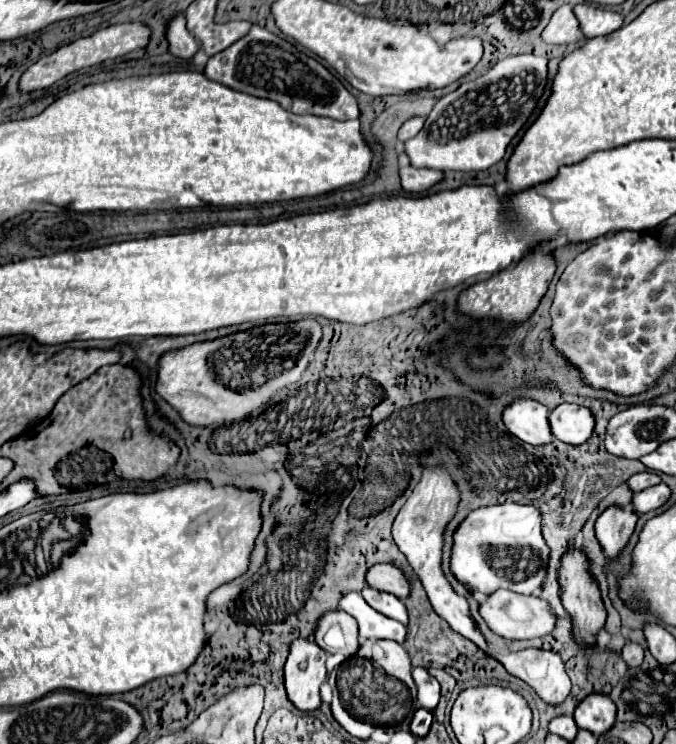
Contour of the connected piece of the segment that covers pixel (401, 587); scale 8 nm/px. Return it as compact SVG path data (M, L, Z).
M377 563L371 565L365 573L365 581L369 587L375 587L379 591L387 591L393 593L399 599L405 599L409 595L409 583L403 577L403 573L389 565L389 563Z

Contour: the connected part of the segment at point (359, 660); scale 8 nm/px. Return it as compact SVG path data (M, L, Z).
M365 641L355 655L339 665L337 689L341 705L349 715L379 727L391 727L403 721L413 711L417 693L411 679L409 655L395 641Z

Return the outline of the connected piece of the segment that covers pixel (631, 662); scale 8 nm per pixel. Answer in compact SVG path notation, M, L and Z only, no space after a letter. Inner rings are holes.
M627 643L625 647L623 647L623 659L625 659L625 663L629 665L629 667L639 667L641 663L643 663L643 657L645 657L645 649L641 647L641 645L637 645L637 643Z

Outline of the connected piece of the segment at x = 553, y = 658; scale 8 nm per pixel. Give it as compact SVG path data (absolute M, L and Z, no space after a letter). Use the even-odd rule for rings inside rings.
M525 649L519 653L511 653L507 657L495 657L503 667L507 667L507 673L525 681L547 705L559 705L567 699L571 691L571 681L565 673L563 661L559 661L559 655L553 651L541 651L541 649Z

